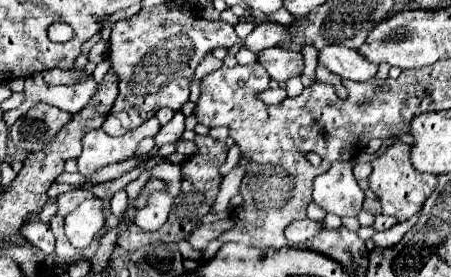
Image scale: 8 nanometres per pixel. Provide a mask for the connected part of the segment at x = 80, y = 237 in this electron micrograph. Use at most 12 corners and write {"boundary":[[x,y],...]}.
{"boundary":[[100,199],[84,201],[64,221],[68,241],[84,249],[102,229]]}

